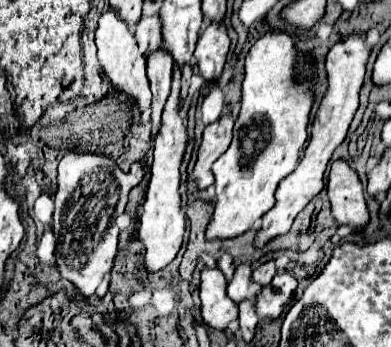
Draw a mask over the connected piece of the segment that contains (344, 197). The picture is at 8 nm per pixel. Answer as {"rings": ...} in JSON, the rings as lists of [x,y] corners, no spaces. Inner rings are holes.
{"rings":[[[343,160],[333,162],[329,174],[329,200],[335,220],[359,232],[369,222],[369,210],[363,198],[363,186],[357,172]]]}

